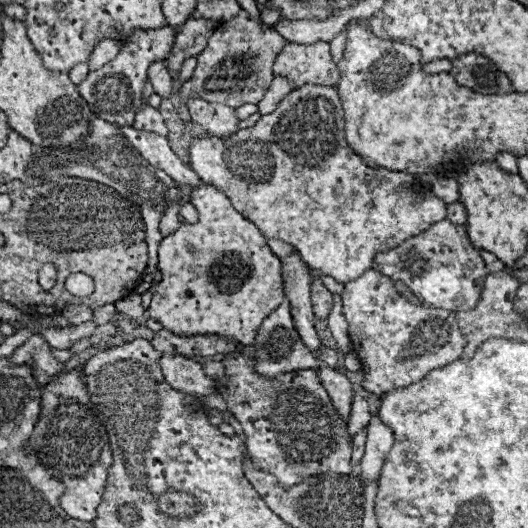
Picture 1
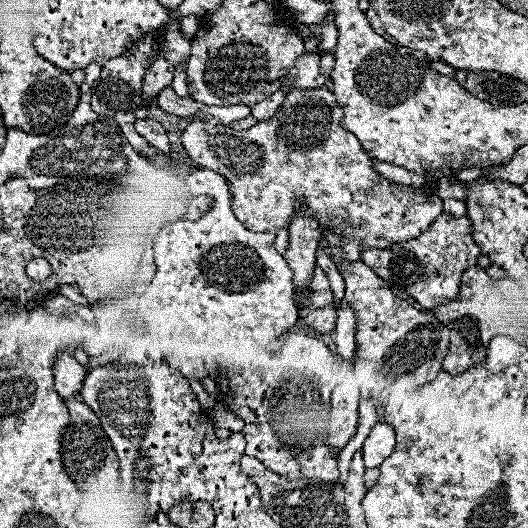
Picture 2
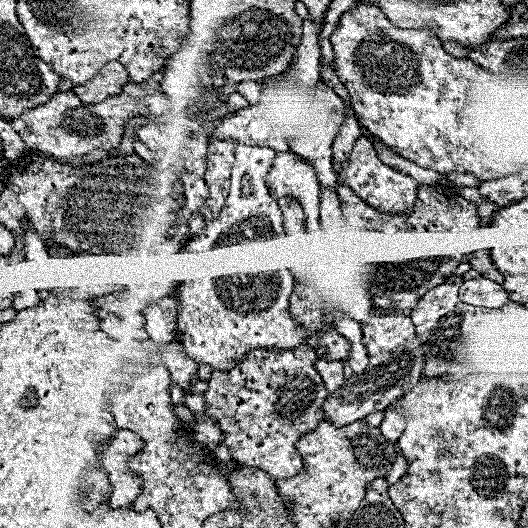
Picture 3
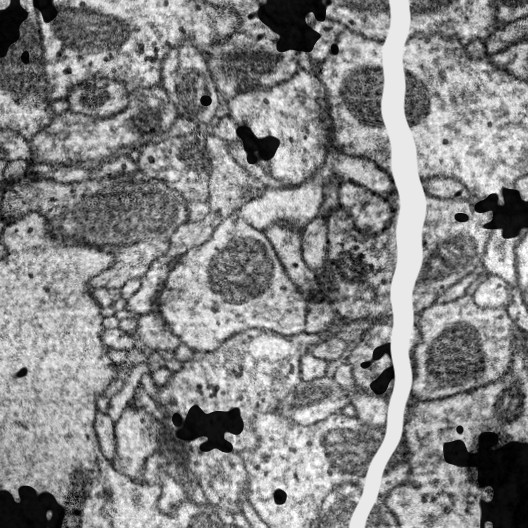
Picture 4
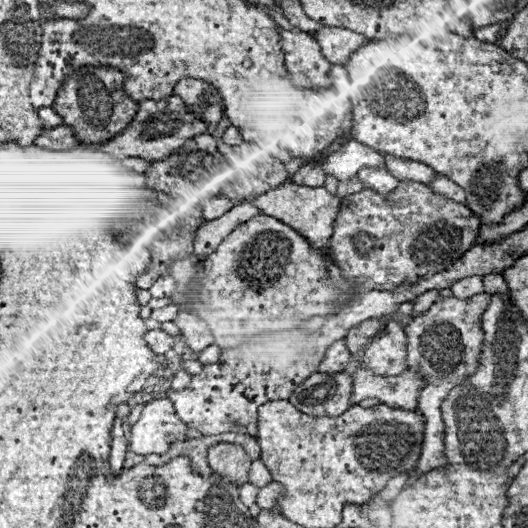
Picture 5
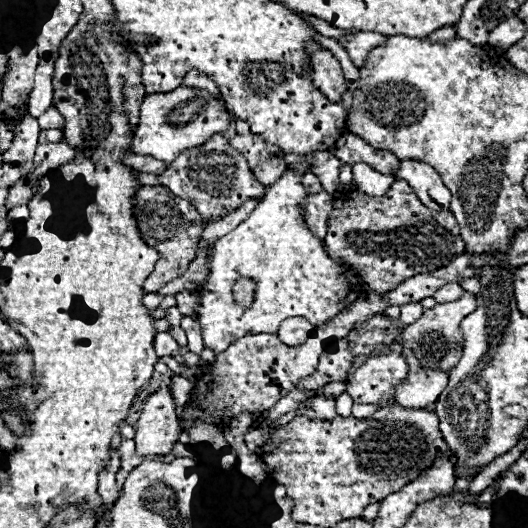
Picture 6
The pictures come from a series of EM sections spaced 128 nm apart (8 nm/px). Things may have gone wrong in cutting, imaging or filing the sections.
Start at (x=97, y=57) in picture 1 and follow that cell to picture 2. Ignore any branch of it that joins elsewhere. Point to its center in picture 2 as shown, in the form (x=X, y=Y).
(x=88, y=147)

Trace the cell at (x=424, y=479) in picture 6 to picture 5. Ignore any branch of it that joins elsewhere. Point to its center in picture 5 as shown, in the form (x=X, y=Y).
(x=444, y=345)

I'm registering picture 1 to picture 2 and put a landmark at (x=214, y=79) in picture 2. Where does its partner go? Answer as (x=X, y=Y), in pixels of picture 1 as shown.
(x=222, y=79)

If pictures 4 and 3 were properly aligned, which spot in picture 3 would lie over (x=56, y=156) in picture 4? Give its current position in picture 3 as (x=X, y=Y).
(x=62, y=140)

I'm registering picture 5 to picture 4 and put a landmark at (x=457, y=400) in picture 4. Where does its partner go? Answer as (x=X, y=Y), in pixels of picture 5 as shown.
(x=450, y=395)

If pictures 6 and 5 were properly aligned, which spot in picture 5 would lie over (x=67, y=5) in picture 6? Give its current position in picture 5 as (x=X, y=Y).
(x=62, y=9)

